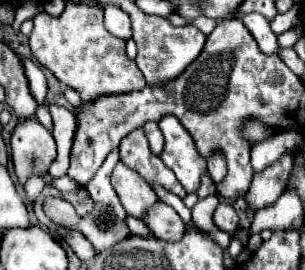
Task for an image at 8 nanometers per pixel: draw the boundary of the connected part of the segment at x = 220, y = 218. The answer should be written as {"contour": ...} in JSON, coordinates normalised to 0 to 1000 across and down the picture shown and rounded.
{"contour":[[[721,748],[715,770],[702,778],[702,830],[734,859],[767,867],[780,852],[780,793],[774,793],[774,778],[754,756]]]}

